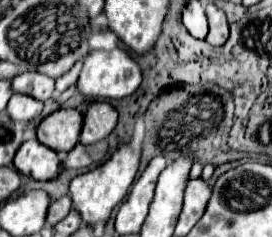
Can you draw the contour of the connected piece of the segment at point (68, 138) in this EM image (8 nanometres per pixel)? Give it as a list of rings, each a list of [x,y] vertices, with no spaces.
[[[61,108],[49,114],[37,126],[37,138],[41,144],[53,148],[55,152],[69,152],[79,142],[79,134],[83,130],[83,110]]]

